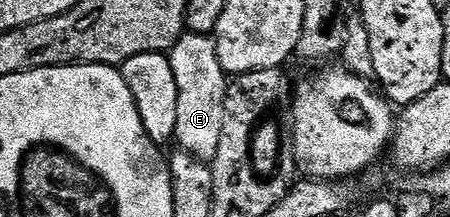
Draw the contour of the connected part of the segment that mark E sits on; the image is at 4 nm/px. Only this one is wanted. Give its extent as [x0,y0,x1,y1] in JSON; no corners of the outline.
[168,34,228,161]

